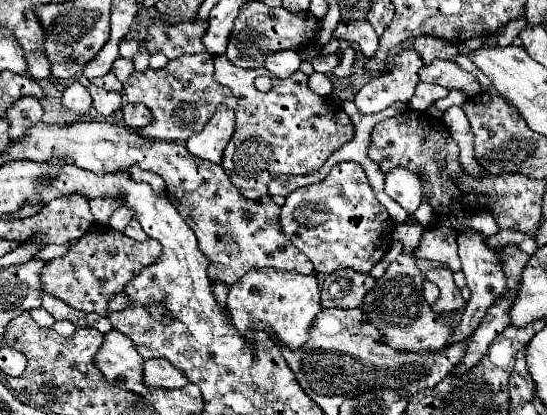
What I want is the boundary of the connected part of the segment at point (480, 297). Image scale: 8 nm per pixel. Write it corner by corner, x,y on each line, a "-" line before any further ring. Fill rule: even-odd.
459,234
457,238
457,244
459,244
459,258
461,258
461,264
463,264
463,274
467,278
467,286
471,290
471,300
467,302
467,308
461,316
461,322
459,326
453,330
447,346
451,344
457,344
457,342
463,342
463,338
469,338
475,328
479,326
479,322
483,320
487,308
491,306
491,302
503,292
505,288
505,276
503,276
503,268
499,264
499,258
493,256
493,252
481,242
481,236
479,234

